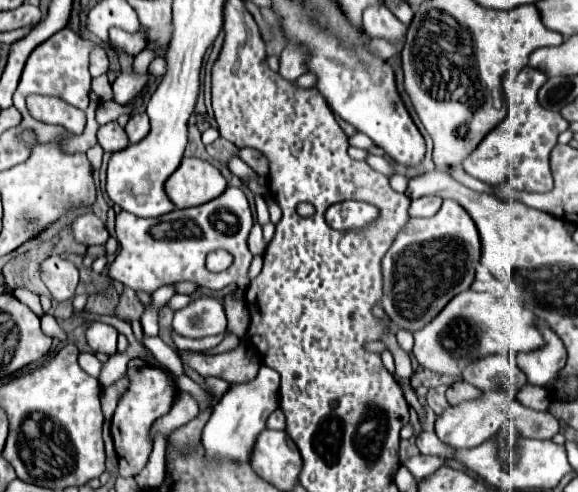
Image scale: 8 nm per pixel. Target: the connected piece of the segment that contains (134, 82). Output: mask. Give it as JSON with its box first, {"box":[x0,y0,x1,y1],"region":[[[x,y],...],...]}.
{"box":[113,50,149,104],"region":[[[117,50],[117,56],[119,56],[119,64],[121,64],[121,74],[113,82],[115,102],[129,104],[135,96],[139,96],[139,92],[147,84],[149,72],[147,74],[137,74],[133,70],[133,56],[131,54],[125,54],[123,50]]]}

